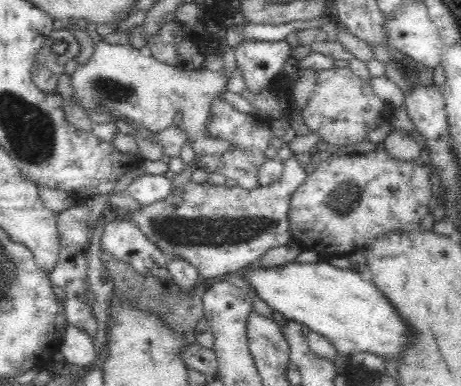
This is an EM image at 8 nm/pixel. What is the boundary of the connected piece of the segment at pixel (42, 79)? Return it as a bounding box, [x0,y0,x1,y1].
[32,29,79,92]

